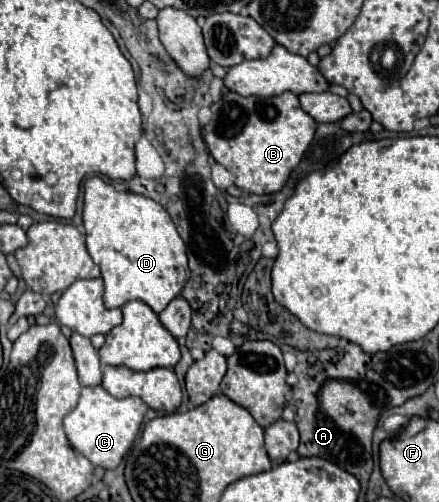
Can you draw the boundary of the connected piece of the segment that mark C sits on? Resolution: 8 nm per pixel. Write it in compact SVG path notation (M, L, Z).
M101 385L83 387L77 407L63 419L63 429L73 449L83 453L93 465L99 465L103 469L115 469L139 435L141 421L147 409L147 403L139 397L115 399Z

